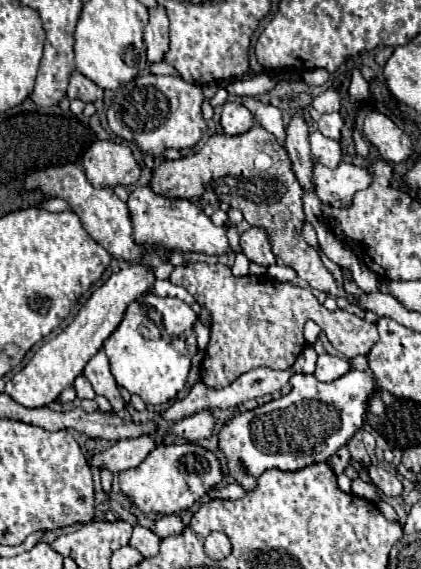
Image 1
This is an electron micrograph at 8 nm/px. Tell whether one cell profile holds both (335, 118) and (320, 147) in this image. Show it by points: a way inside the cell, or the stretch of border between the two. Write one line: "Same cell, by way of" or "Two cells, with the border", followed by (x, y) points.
Two cells, with the border (314, 128), (319, 129), (321, 134), (324, 134), (327, 138), (332, 138), (339, 142)

